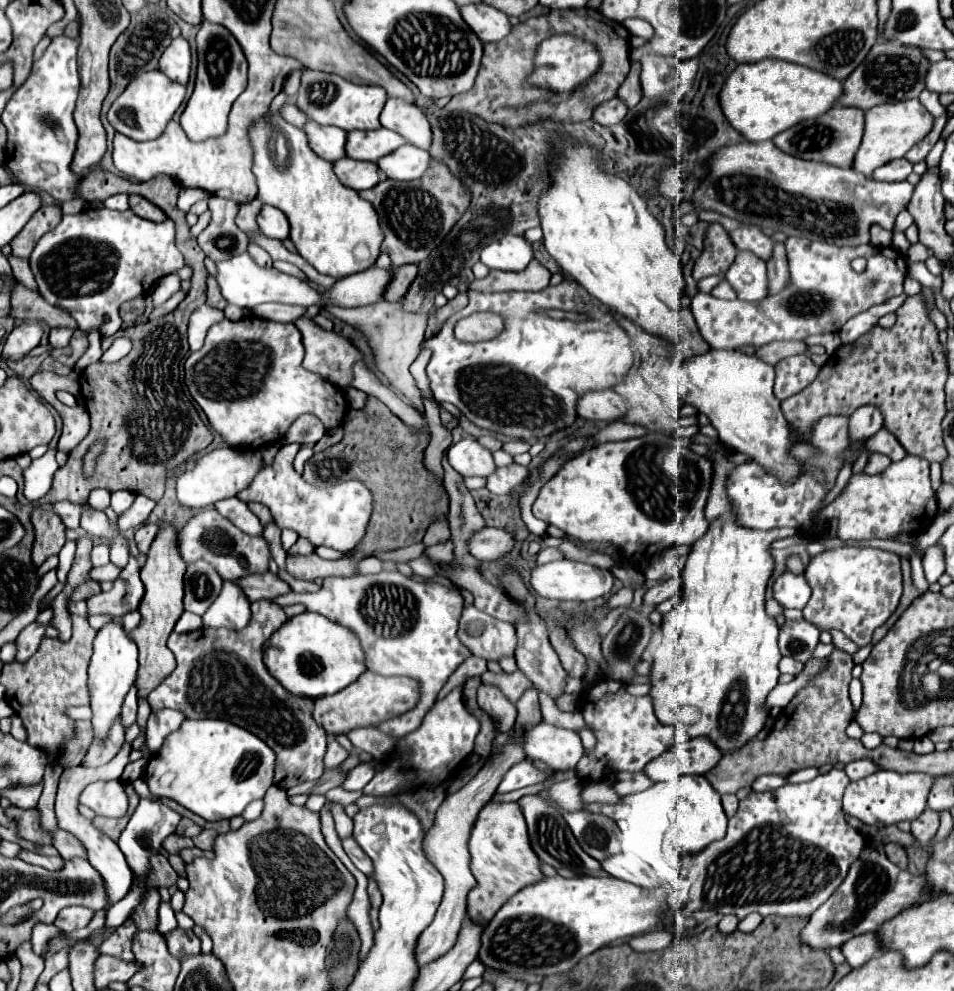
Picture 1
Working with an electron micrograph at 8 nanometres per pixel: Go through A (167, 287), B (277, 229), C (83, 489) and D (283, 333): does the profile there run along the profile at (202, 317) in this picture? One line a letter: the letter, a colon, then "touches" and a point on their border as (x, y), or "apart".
A: apart
B: apart
C: touches (187, 326)
D: touches (206, 334)

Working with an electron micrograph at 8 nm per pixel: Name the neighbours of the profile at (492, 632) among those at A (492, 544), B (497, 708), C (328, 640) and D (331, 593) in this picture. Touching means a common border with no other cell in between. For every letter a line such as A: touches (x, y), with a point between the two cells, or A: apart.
A: apart
B: apart
C: apart
D: touches (458, 635)

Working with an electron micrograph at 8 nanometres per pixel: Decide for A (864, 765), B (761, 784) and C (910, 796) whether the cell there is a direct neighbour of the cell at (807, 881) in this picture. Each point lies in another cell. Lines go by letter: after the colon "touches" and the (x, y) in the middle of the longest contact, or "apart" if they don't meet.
A: touches (846, 775)
B: touches (770, 789)
C: touches (842, 799)

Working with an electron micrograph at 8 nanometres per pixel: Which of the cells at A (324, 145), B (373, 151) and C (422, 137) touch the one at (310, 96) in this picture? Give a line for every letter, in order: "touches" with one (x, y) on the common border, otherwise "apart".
A: touches (329, 125)
B: touches (364, 130)
C: touches (381, 112)

